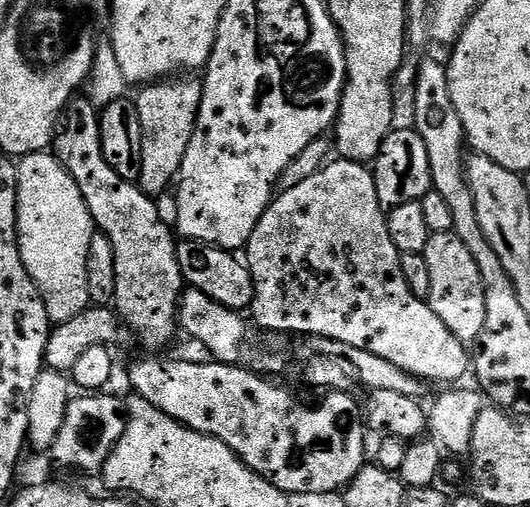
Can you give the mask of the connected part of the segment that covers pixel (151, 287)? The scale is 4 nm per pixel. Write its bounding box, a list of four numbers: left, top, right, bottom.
[55,96,187,346]

